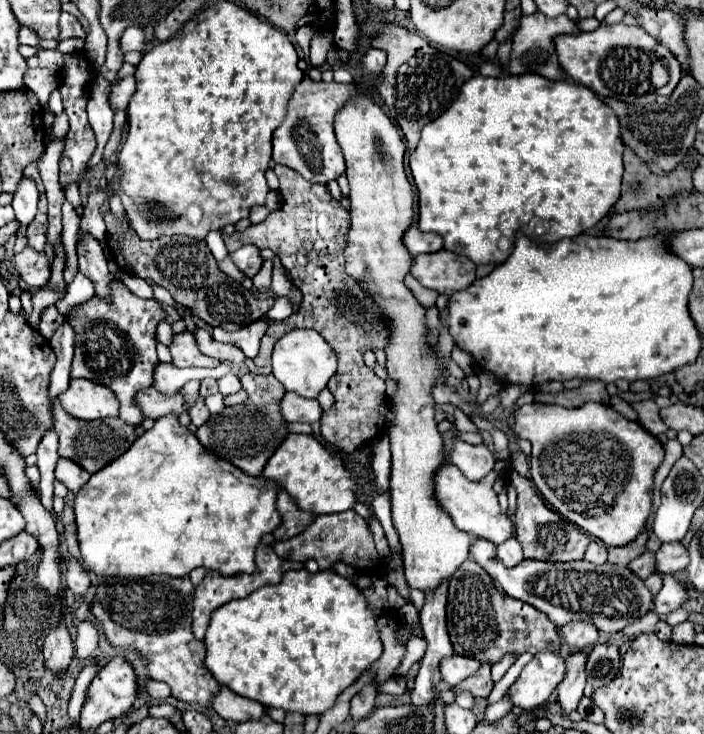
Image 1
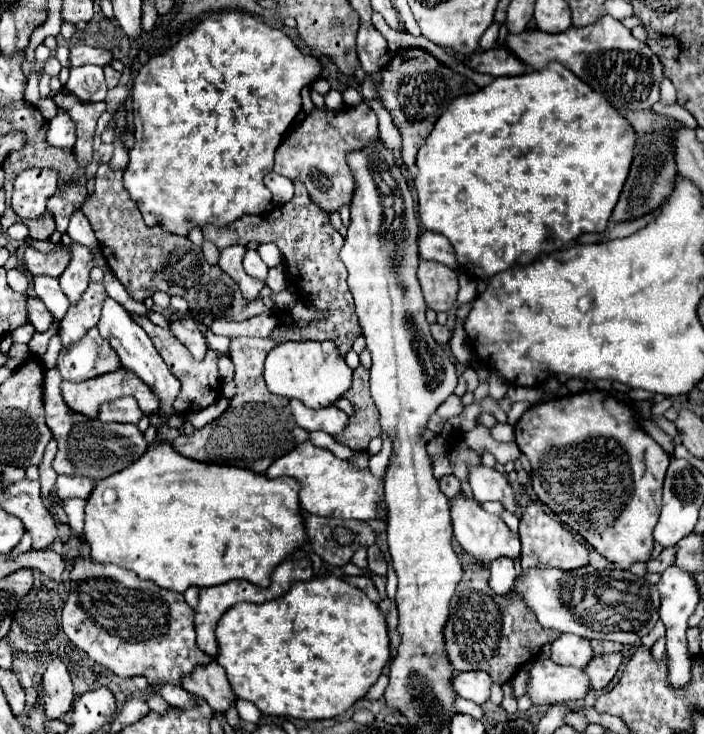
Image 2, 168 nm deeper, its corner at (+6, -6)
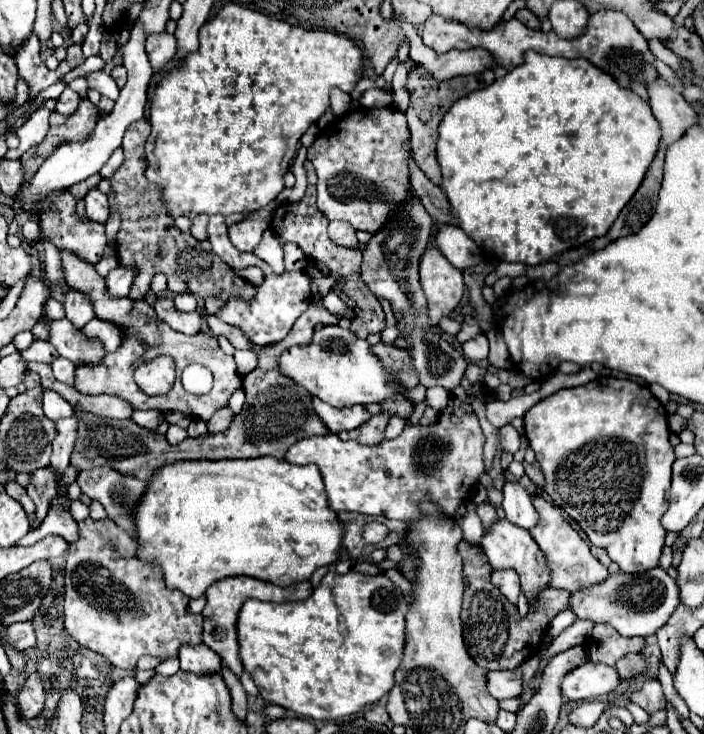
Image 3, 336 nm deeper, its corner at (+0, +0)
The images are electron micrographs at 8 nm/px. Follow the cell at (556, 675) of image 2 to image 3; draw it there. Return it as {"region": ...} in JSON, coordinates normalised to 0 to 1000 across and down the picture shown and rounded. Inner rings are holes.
{"region":[[[832,901],[801,920],[795,939],[810,955],[841,955],[872,941],[878,931],[881,922],[872,909]]]}

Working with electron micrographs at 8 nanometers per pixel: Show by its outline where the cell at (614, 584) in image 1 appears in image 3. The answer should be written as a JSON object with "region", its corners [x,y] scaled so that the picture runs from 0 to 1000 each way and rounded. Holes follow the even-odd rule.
{"region":[[[929,772],[909,783],[864,783],[864,789],[855,794],[813,805],[807,830],[818,838],[818,843],[838,843],[841,849],[869,851],[886,868],[918,868],[929,865],[932,857],[938,857],[943,846],[949,846],[963,822],[960,792],[940,772]]]}

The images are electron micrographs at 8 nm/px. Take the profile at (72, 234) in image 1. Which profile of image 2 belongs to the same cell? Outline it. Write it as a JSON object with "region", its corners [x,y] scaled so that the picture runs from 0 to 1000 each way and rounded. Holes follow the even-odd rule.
{"region":[[[128,386],[125,396],[116,402],[114,413],[99,418],[94,432],[85,440],[85,459],[88,459],[91,473],[108,467],[111,462],[116,462],[116,456],[125,448],[136,446],[148,407],[153,407],[148,388],[145,386]]]}

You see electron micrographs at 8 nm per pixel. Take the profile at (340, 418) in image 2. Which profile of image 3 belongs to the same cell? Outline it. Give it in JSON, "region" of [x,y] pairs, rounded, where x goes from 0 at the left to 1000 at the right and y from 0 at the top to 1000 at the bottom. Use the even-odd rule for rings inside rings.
{"region":[[[443,544],[443,554],[449,560],[449,565],[460,574],[460,579],[469,584],[469,590],[483,590],[486,584],[506,584],[509,579],[514,579],[526,563],[517,560],[514,552],[500,552],[494,557],[477,557],[472,552],[457,549],[455,544]]]}

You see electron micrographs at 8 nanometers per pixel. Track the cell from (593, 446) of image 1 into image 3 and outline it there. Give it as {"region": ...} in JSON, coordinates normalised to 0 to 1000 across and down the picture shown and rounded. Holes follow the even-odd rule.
{"region":[[[847,514],[827,527],[795,530],[764,546],[744,565],[744,584],[776,650],[773,669],[830,721],[838,740],[858,745],[886,781],[929,775],[946,732],[938,707],[946,696],[943,680],[952,666],[952,639],[960,623],[949,601],[952,584],[946,557],[923,530],[892,516]]]}

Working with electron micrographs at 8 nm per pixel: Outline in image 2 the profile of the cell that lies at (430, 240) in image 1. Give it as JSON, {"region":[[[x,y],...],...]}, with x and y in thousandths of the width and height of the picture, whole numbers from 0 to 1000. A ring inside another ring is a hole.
{"region":[[[602,315],[594,326],[594,337],[597,337],[597,353],[614,353],[614,356],[636,361],[639,366],[651,364],[645,337],[639,334],[639,328],[631,320]]]}

